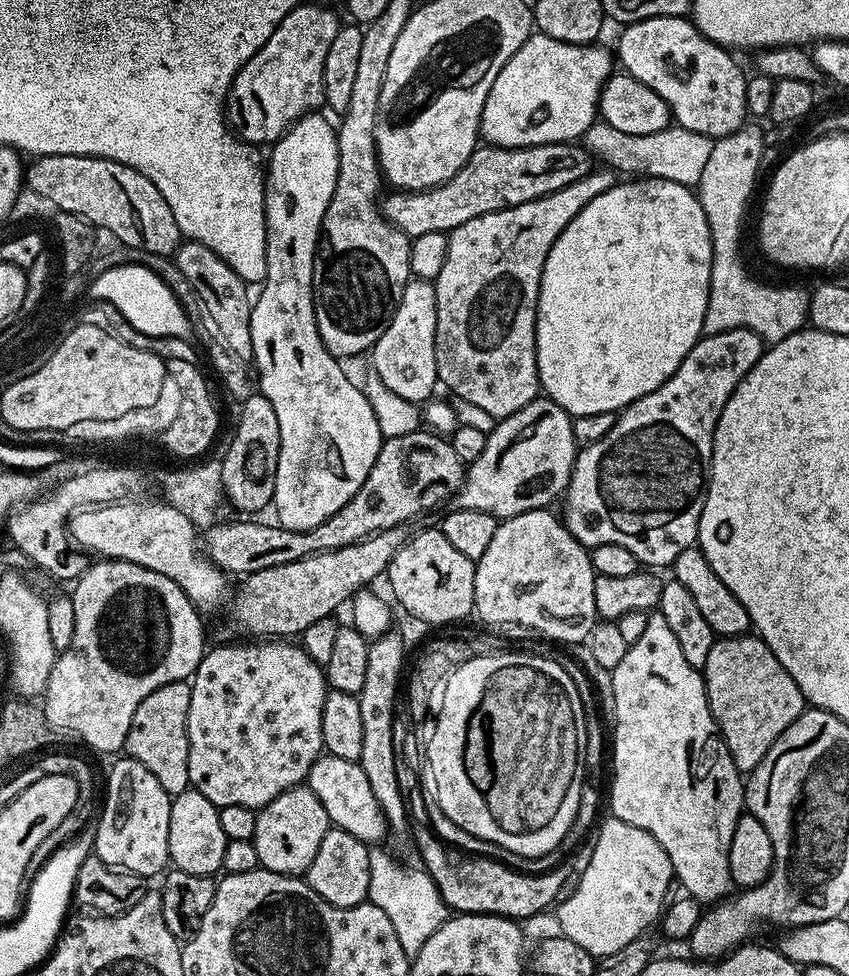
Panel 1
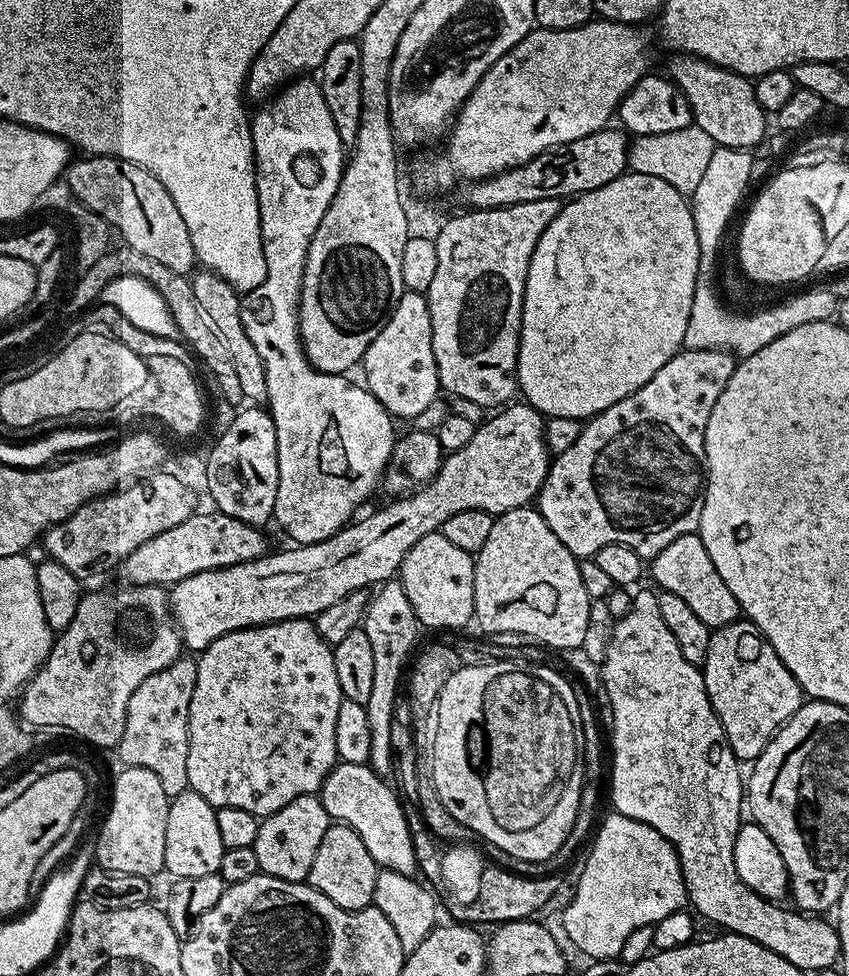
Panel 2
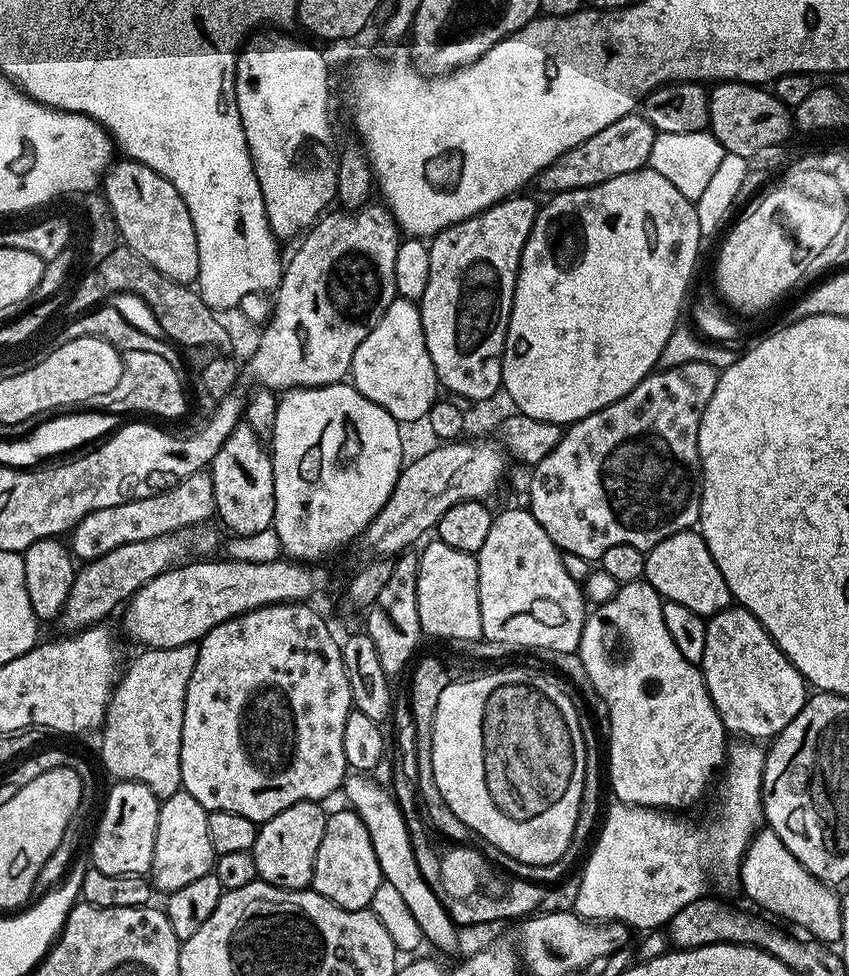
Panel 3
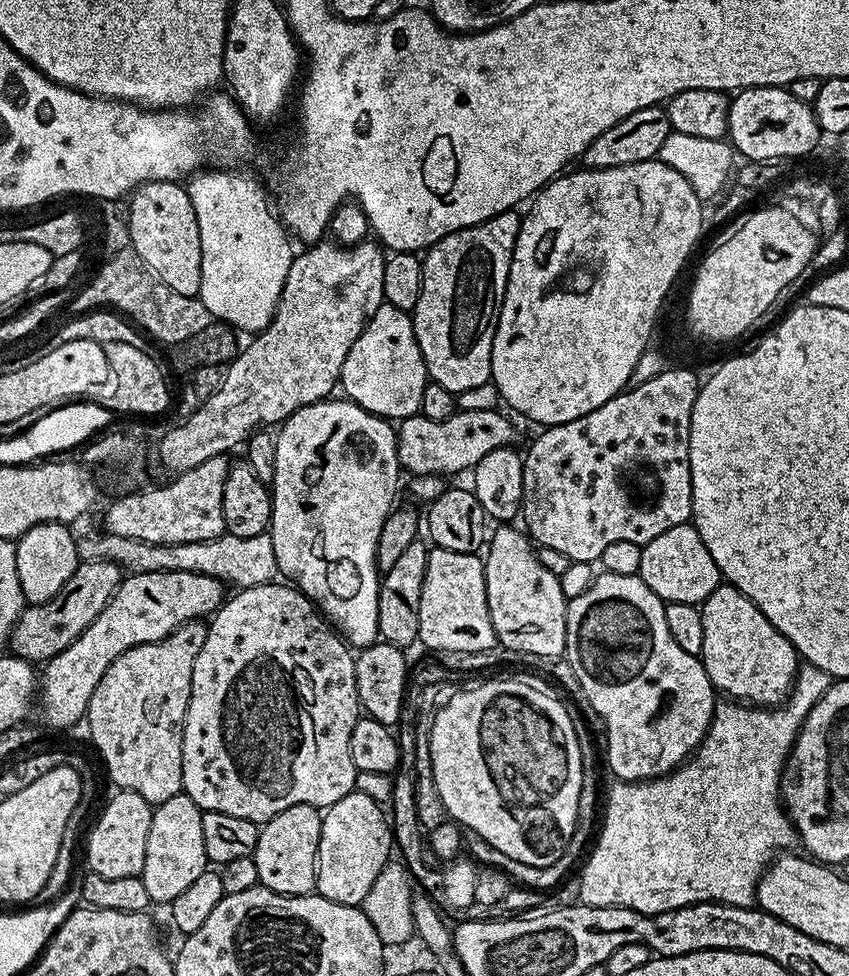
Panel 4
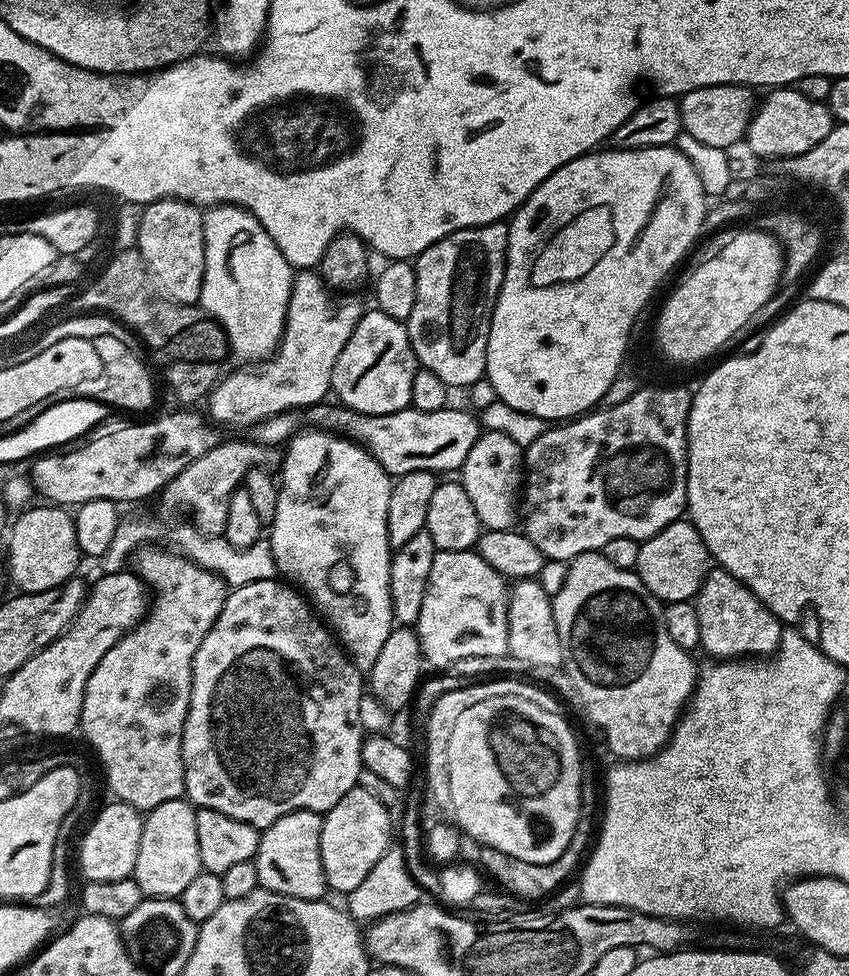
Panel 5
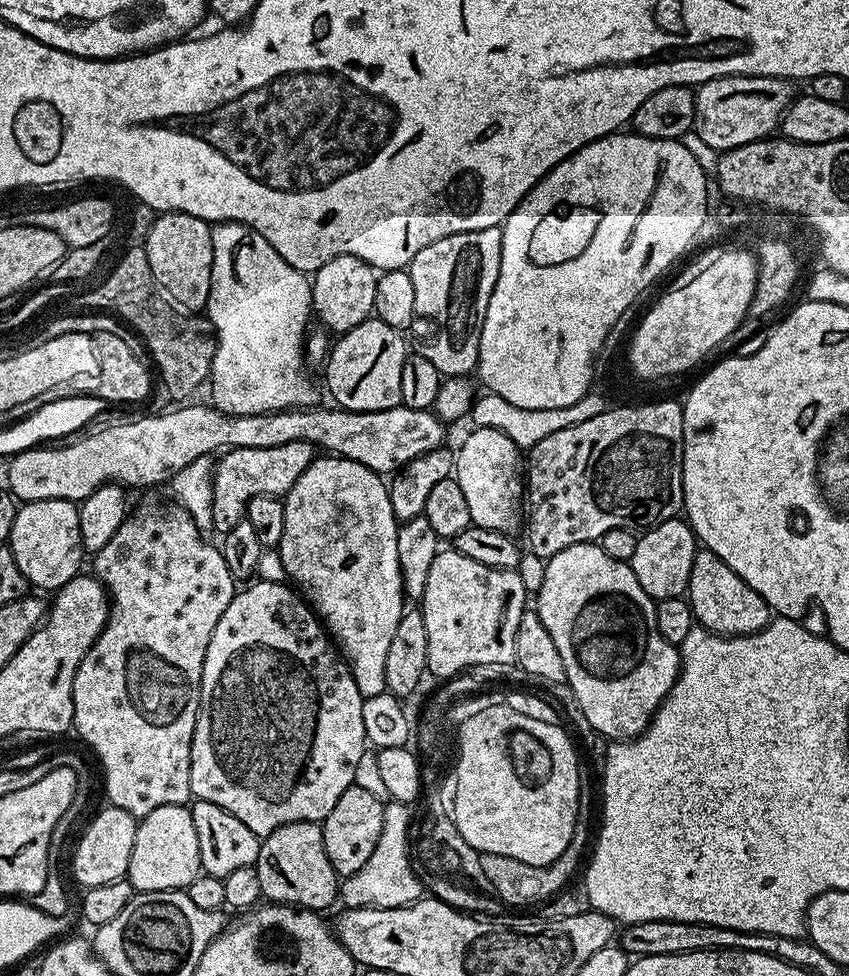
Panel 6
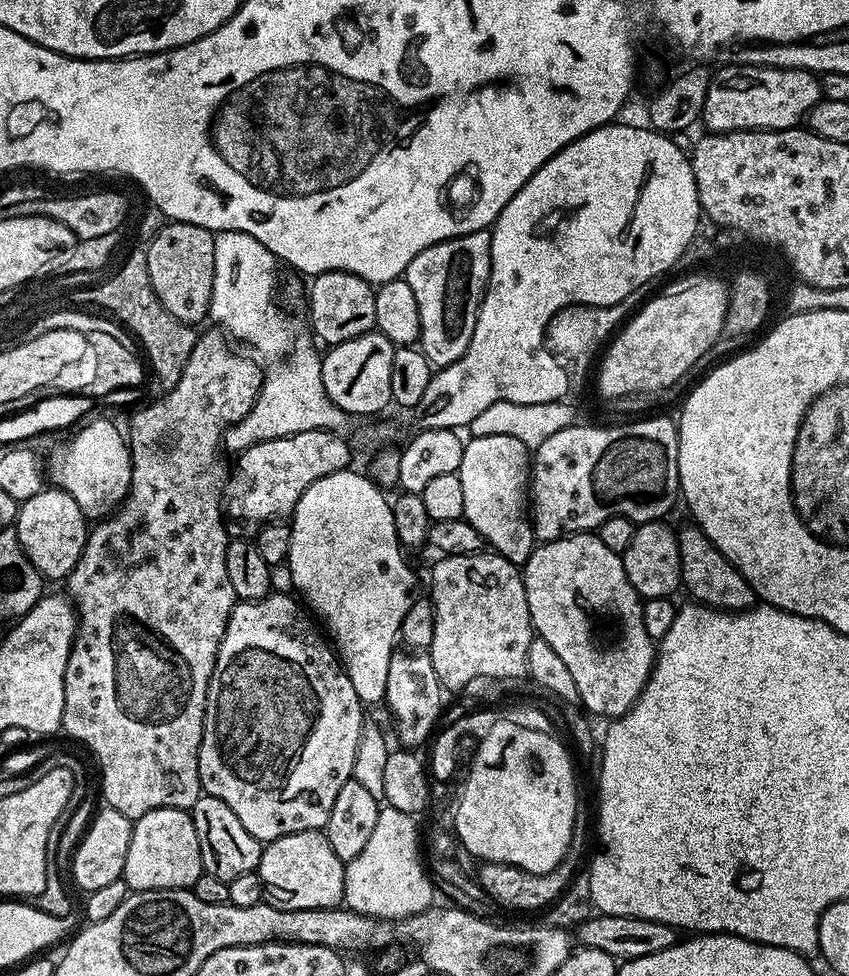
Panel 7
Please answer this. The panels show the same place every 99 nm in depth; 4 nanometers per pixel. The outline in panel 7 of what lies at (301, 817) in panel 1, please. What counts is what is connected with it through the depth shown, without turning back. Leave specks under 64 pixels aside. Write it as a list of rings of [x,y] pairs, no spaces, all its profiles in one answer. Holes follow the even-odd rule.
[[[323,831],[295,832],[267,841],[260,853],[258,873],[263,884],[263,899],[278,910],[314,910],[344,904],[346,864],[334,854]]]

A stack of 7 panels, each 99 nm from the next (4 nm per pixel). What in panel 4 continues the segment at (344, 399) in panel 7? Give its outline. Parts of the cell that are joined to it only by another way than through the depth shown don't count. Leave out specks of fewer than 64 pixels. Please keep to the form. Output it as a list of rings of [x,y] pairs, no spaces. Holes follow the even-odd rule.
[[[383,303],[370,319],[363,334],[350,346],[350,354],[346,354],[346,362],[342,362],[342,374],[339,387],[344,388],[343,395],[362,406],[375,416],[383,416],[389,422],[399,422],[407,416],[417,415],[420,411],[422,394],[430,383],[428,371],[422,358],[422,350],[418,350],[418,342],[414,338],[414,326],[409,313],[398,310],[388,303]]]

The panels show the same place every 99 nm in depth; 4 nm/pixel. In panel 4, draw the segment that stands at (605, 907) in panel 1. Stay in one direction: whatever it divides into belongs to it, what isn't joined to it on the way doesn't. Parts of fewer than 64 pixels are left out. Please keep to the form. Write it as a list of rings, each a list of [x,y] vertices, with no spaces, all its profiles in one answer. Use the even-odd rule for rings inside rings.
[[[805,663],[797,671],[792,690],[782,706],[761,708],[743,702],[717,703],[704,741],[680,767],[659,780],[613,783],[608,792],[608,805],[602,808],[604,825],[599,825],[594,847],[583,861],[584,873],[578,877],[579,903],[629,908],[647,916],[702,902],[753,907],[756,883],[764,877],[764,871],[778,854],[797,843],[796,829],[781,803],[780,776],[804,719],[818,698],[826,694],[829,683],[829,676],[822,670]]]

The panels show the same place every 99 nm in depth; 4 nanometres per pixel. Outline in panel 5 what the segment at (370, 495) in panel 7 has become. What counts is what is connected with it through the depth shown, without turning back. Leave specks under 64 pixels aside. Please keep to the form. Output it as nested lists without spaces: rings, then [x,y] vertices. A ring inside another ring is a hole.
[[[323,430],[297,432],[283,449],[279,472],[278,510],[270,526],[270,550],[274,554],[277,573],[307,597],[358,671],[367,674],[394,627],[390,602],[392,552],[386,534],[386,506],[390,506],[393,477],[364,449],[364,445]]]

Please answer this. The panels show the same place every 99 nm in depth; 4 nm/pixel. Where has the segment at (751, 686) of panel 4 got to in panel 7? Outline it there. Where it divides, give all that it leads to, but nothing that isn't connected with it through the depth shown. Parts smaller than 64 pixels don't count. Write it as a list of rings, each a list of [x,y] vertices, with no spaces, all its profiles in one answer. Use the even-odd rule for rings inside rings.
[[[698,526],[680,528],[678,550],[680,551],[680,582],[683,591],[688,591],[693,601],[718,608],[722,612],[742,612],[754,604],[754,593],[742,578],[739,570],[710,542],[710,538]]]

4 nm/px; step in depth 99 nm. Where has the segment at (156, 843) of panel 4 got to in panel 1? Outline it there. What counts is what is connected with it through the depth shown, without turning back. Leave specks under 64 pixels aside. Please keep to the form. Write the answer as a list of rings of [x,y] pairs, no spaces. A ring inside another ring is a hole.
[[[190,786],[182,794],[172,797],[168,858],[175,871],[215,877],[216,871],[219,873],[223,869],[223,854],[228,841],[228,835],[222,830],[220,809],[206,798],[206,794]]]

